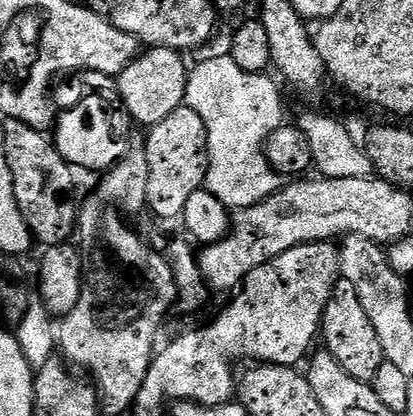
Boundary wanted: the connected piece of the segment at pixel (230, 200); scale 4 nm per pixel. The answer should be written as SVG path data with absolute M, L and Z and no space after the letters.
M231 54L212 56L201 64L193 63L188 73L184 103L206 122L206 190L229 210L262 202L286 183L285 177L270 166L266 151L270 134L286 120L280 88L270 77L262 72L247 72L234 62Z

